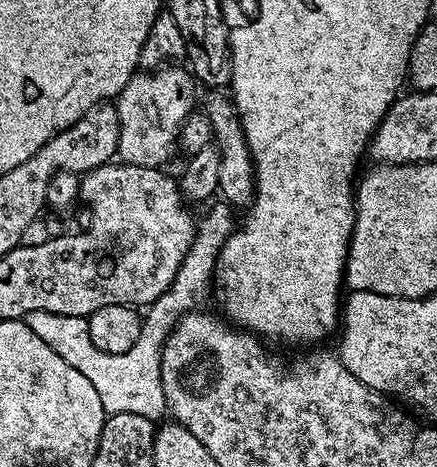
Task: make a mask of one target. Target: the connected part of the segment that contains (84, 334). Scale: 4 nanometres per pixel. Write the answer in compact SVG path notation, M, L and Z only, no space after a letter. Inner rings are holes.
M219 201L216 207L210 207L206 208L207 216L198 220L195 239L177 269L177 277L173 277L169 289L165 289L165 293L161 293L161 297L157 297L157 301L146 308L137 341L128 351L104 353L94 347L90 343L86 318L78 315L58 315L40 311L27 315L27 327L33 329L33 333L37 333L37 337L41 337L41 341L45 341L45 345L49 345L53 353L57 353L57 357L73 363L79 372L89 377L89 385L97 389L97 397L101 397L101 405L107 415L137 413L146 419L159 421L168 414L165 393L161 389L163 343L179 322L180 315L186 315L188 311L204 306L202 303L206 301L207 294L213 291L213 276L217 271L219 250L223 248L233 230L232 208L223 201ZM75 334L79 334L83 343L71 339L71 335Z

